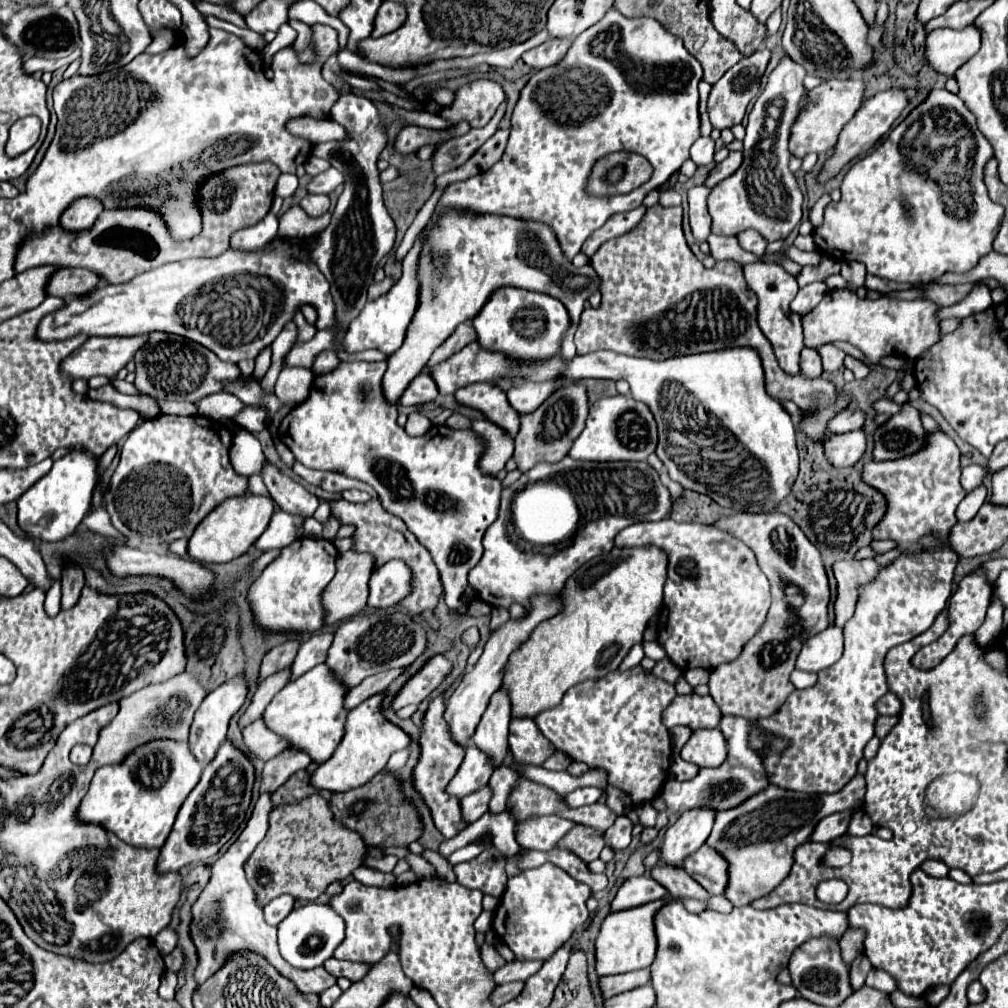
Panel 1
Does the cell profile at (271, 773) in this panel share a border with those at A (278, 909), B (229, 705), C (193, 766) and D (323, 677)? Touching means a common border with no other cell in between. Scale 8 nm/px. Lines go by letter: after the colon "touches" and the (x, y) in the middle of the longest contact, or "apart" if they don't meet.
A: apart
B: apart
C: apart
D: touches (303, 751)

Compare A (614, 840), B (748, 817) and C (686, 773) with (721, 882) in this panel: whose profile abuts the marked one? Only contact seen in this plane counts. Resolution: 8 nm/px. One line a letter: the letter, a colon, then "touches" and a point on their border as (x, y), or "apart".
A: apart
B: touches (724, 860)
C: apart

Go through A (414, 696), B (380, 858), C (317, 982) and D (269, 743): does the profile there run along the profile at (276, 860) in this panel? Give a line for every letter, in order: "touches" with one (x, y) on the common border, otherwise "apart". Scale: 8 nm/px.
A: apart
B: touches (366, 855)
C: touches (249, 856)
D: apart

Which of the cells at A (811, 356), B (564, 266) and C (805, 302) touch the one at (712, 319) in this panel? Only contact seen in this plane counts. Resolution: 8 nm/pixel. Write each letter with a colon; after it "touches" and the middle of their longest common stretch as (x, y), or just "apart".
A: touches (808, 377)
B: touches (575, 332)
C: apart

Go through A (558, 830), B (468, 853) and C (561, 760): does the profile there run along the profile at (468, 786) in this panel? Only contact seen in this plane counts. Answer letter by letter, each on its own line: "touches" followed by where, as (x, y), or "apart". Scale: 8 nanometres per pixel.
A: apart
B: apart
C: apart

